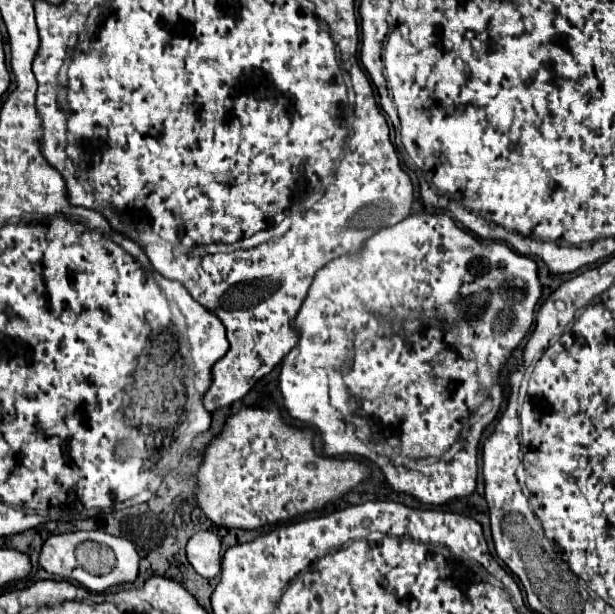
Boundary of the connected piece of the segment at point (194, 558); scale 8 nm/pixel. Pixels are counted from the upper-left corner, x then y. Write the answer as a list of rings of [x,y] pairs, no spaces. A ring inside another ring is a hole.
[[[196,532],[186,544],[186,556],[202,578],[214,578],[220,572],[220,538],[214,532]]]

